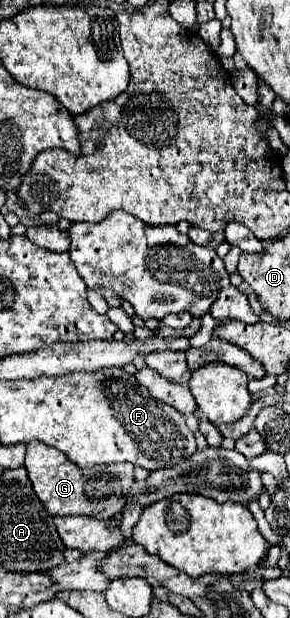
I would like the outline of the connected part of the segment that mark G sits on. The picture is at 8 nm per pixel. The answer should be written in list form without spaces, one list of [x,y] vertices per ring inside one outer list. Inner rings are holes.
[[[31,440],[27,444],[27,456],[25,456],[25,468],[29,472],[29,480],[33,484],[33,490],[37,498],[43,502],[47,512],[51,516],[77,516],[77,514],[89,514],[95,518],[109,518],[121,512],[121,508],[127,502],[127,490],[131,488],[131,482],[135,482],[133,476],[133,464],[123,466],[105,466],[105,470],[95,472],[95,476],[83,476],[83,470],[79,466],[71,464],[63,452],[39,442]]]

